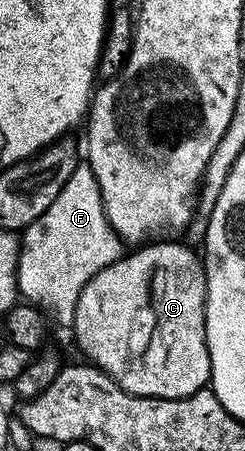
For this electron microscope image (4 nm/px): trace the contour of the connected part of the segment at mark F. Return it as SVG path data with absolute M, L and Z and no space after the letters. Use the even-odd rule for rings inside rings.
M78 161L77 167L71 173L71 178L67 180L59 192L59 196L52 201L51 206L47 208L41 216L34 220L28 227L23 230L23 233L19 238L19 249L17 251L17 289L22 299L28 300L32 305L40 308L42 311L48 312L57 322L65 322L65 324L72 323L73 317L75 316L75 308L79 304L79 296L81 295L81 289L86 286L87 283L95 277L99 272L103 272L103 268L107 268L113 262L117 262L126 253L126 243L122 242L121 237L113 231L111 224L107 220L105 215L105 205L101 199L101 193L99 192L99 184L95 180L95 176L91 172L88 161Z

